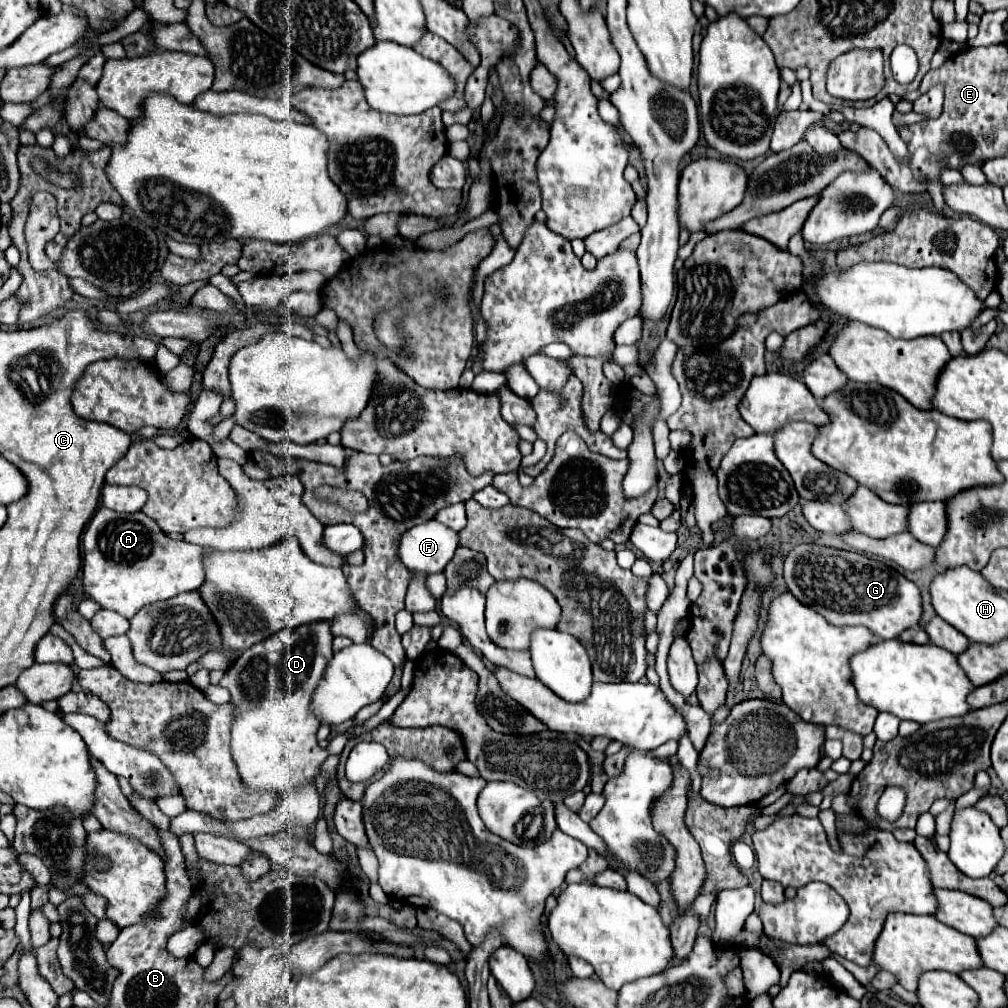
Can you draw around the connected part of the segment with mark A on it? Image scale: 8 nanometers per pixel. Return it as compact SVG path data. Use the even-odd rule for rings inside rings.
M99 508L83 532L83 588L93 600L101 604L101 608L115 610L125 618L133 618L147 604L169 600L183 592L199 590L205 580L203 556L205 548L187 544L185 540L169 538L143 512L117 514L109 508Z

